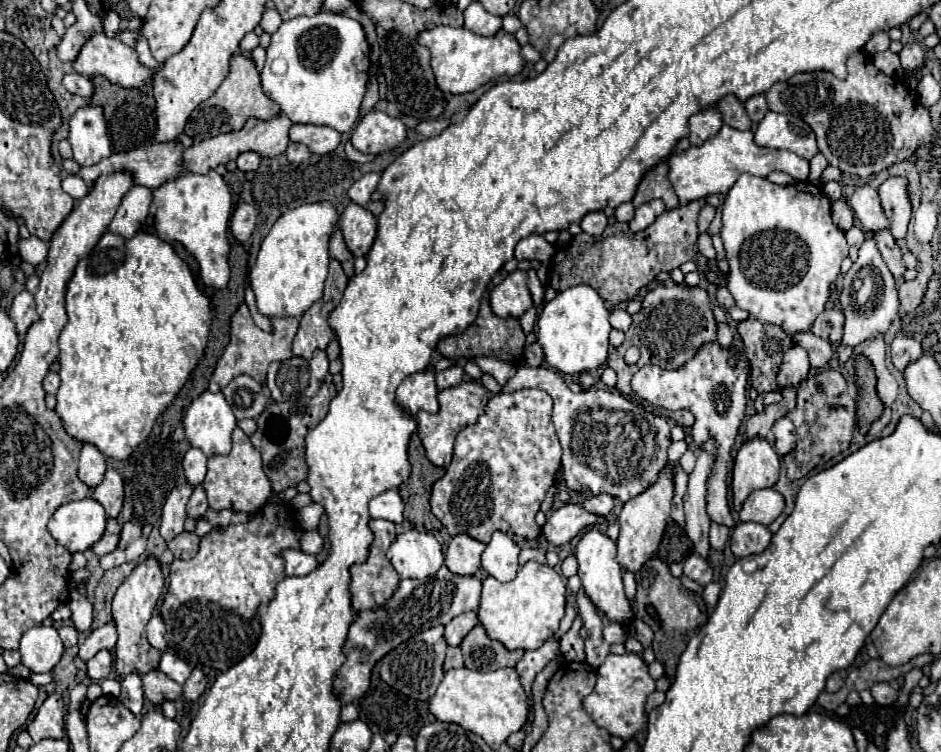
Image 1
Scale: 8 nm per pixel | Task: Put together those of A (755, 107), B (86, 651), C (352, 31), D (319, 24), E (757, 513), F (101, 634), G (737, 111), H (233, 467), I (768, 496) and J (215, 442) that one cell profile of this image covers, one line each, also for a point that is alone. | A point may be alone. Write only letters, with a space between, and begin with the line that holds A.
A
B F
C D
E I
G
H
J

